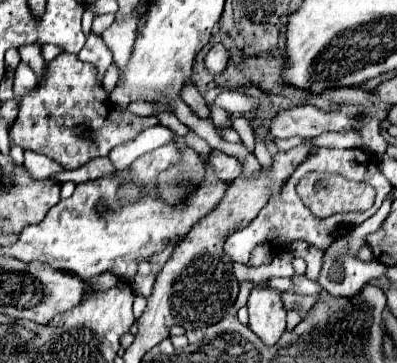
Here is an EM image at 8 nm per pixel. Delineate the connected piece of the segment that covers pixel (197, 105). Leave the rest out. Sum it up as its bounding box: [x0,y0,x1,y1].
[183,82,209,118]

